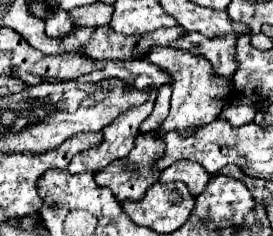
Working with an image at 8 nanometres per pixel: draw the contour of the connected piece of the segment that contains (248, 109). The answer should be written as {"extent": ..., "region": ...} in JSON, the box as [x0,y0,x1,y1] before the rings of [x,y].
{"extent":[218,100,256,126],"region":[[[240,100],[240,108],[224,108],[218,118],[228,120],[232,126],[242,126],[242,124],[252,122],[254,114],[256,114],[254,104],[250,104],[248,100]]]}

